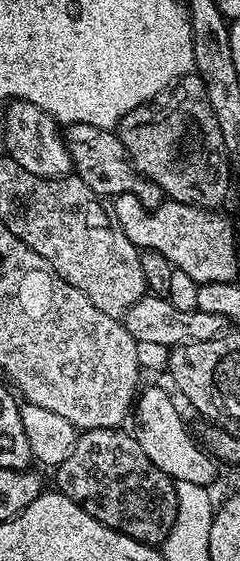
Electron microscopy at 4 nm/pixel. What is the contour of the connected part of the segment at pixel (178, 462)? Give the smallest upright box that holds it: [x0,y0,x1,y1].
[132,385,219,486]

